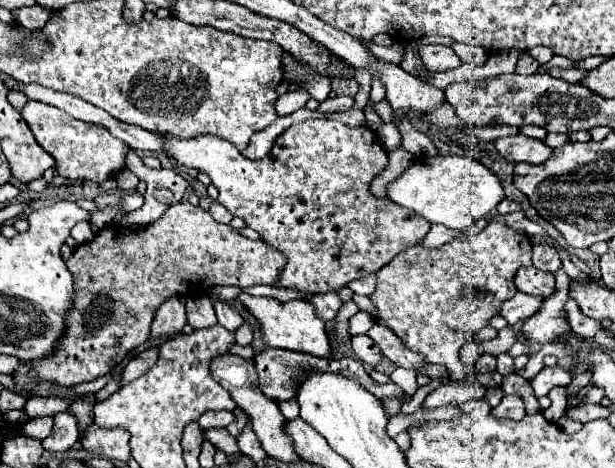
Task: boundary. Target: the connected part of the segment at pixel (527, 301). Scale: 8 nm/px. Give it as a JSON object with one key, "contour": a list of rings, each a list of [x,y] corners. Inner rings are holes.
{"contour":[[[516,292],[514,298],[510,298],[510,300],[500,304],[498,314],[502,318],[506,318],[508,324],[518,324],[526,316],[530,316],[530,312],[534,312],[534,308],[538,308],[540,300],[544,300],[544,298],[542,296],[528,296],[528,294]]]}

